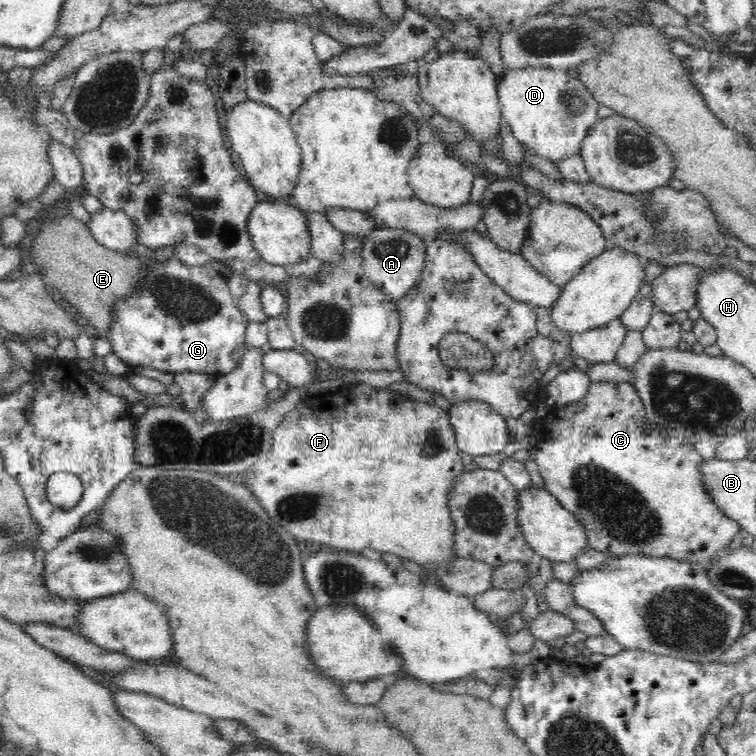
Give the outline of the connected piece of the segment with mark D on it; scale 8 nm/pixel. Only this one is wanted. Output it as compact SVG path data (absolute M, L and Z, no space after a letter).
M544 67L507 69L500 78L497 93L503 120L508 123L514 138L518 138L526 154L542 160L551 160L554 164L580 154L582 142L599 122L598 108L601 104L598 99L580 77L572 78L568 71Z

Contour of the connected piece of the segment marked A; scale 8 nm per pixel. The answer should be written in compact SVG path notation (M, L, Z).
M384 227L364 238L362 255L364 274L395 302L404 298L420 280L426 263L427 244L412 232Z

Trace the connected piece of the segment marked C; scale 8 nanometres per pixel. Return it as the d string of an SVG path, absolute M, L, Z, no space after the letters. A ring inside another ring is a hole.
M608 381L593 382L588 394L582 400L554 409L549 417L536 421L536 424L538 426L538 436L531 454L538 464L540 475L544 480L543 489L556 496L558 501L570 512L574 512L579 522L586 528L592 549L604 553L608 552L615 556L638 554L654 558L670 557L676 560L690 561L691 563L705 563L712 561L712 558L717 556L724 548L729 548L732 540L743 532L739 522L726 516L722 509L716 505L714 497L709 494L709 490L706 489L703 472L701 471L701 465L704 461L702 455L695 449L694 444L672 438L668 435L668 432L662 432L660 425L648 420L642 397L636 391L634 384Z

